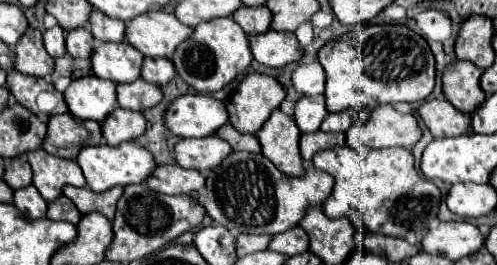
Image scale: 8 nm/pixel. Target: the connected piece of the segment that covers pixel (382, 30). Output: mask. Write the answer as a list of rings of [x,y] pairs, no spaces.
[[[368,25],[360,31],[346,33],[342,39],[324,45],[318,51],[318,61],[326,73],[326,109],[330,113],[338,113],[344,109],[362,109],[396,101],[424,101],[434,89],[434,55],[424,37],[408,29],[406,25]]]

